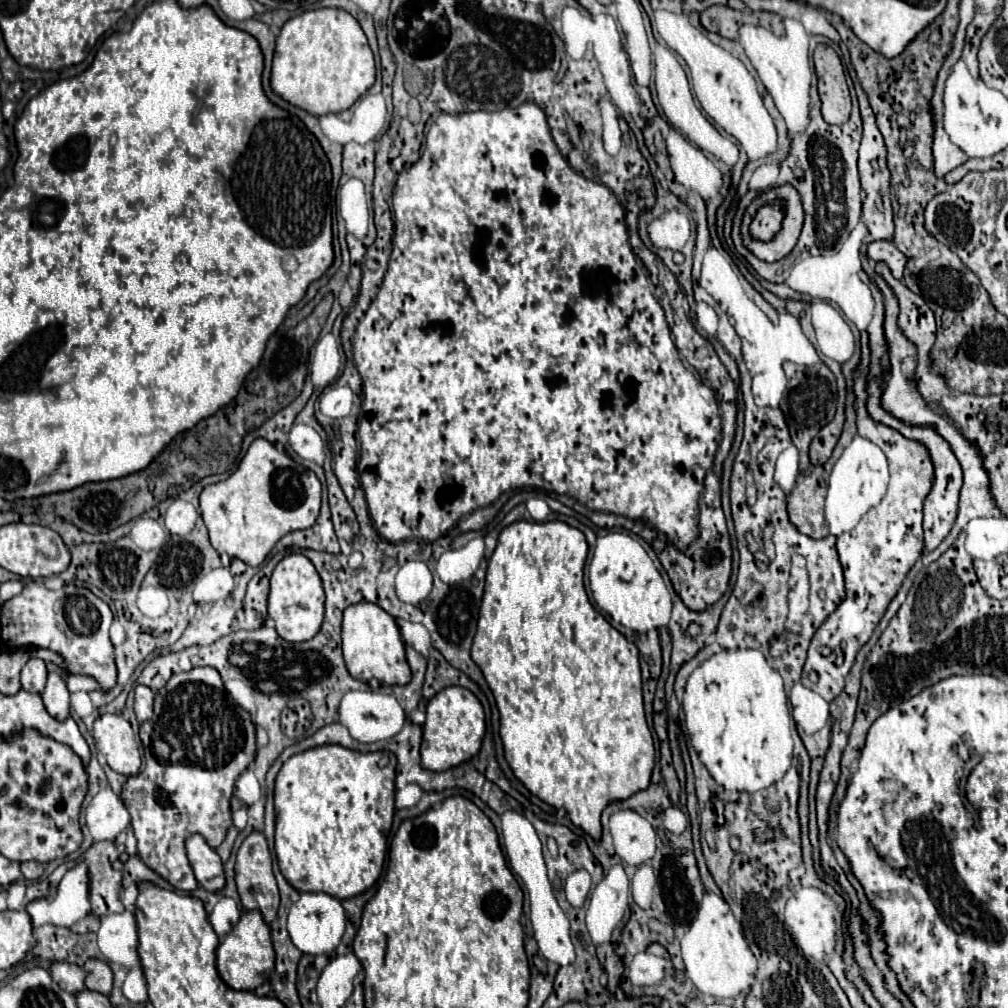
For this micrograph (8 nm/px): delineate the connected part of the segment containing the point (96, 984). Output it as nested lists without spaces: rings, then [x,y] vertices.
[[[87,960],[87,964],[83,966],[85,970],[85,986],[89,990],[95,990],[95,992],[101,992],[101,994],[109,994],[111,992],[111,986],[113,986],[113,972],[109,968],[107,962],[101,962],[101,960]]]

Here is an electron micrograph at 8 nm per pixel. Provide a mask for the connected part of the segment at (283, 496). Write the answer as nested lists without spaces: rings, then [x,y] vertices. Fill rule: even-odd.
[[[265,438],[253,440],[237,472],[223,482],[205,486],[201,492],[201,516],[213,548],[249,566],[259,566],[287,532],[305,530],[315,524],[319,506],[321,482],[317,476],[285,452],[279,452]]]

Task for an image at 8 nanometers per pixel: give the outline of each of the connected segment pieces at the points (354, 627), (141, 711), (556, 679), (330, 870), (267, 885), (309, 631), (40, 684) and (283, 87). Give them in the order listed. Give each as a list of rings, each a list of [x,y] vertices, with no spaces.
[[[359,602],[343,612],[343,656],[347,670],[357,680],[377,678],[381,684],[406,685],[411,682],[411,668],[405,658],[405,644],[393,616],[371,602]]]
[[[139,684],[135,688],[135,714],[137,714],[137,720],[139,722],[145,722],[153,716],[153,692],[151,688]]]
[[[519,520],[507,526],[499,534],[497,548],[489,560],[487,568],[487,582],[485,582],[485,594],[479,610],[479,626],[471,648],[471,658],[475,664],[479,664],[493,696],[497,702],[497,708],[501,712],[501,740],[505,748],[505,758],[513,770],[513,774],[525,784],[529,792],[533,792],[543,802],[565,808],[571,822],[579,828],[583,828],[591,838],[601,838],[601,812],[603,808],[613,800],[625,800],[633,796],[639,790],[645,790],[649,786],[651,770],[655,764],[655,748],[653,748],[653,736],[649,732],[645,712],[643,712],[643,694],[641,694],[641,670],[639,670],[639,652],[633,642],[629,642],[621,632],[617,632],[589,602],[585,584],[583,584],[583,566],[587,560],[587,540],[583,532],[577,528],[567,526],[565,522],[527,522]]]
[[[337,744],[305,750],[291,756],[275,778],[275,852],[287,882],[299,892],[325,892],[339,900],[371,888],[381,876],[387,834],[393,824],[395,756],[389,752],[355,752]]]
[[[251,832],[239,852],[237,852],[237,862],[235,862],[235,880],[237,880],[237,890],[241,896],[241,904],[245,910],[261,910],[265,916],[265,922],[271,924],[277,918],[277,910],[279,910],[279,890],[277,890],[277,882],[273,876],[273,868],[271,868],[271,852],[267,846],[267,840],[263,836],[263,832]]]
[[[303,554],[285,556],[275,566],[269,592],[269,616],[275,620],[277,634],[289,642],[311,640],[323,624],[323,604],[325,604],[323,584],[311,560],[307,560]]]
[[[31,658],[23,670],[21,670],[21,686],[27,692],[37,692],[41,694],[47,682],[47,668],[45,662],[39,658]]]
[[[319,8],[287,20],[277,36],[271,88],[313,116],[347,110],[375,84],[375,60],[359,22],[341,8]]]

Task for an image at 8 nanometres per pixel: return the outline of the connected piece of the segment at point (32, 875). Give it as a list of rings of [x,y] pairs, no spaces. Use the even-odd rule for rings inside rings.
[[[23,862],[23,864],[21,864],[21,872],[23,872],[23,876],[25,876],[27,880],[37,880],[37,878],[41,878],[43,870],[45,870],[45,866],[43,866],[41,862]]]

